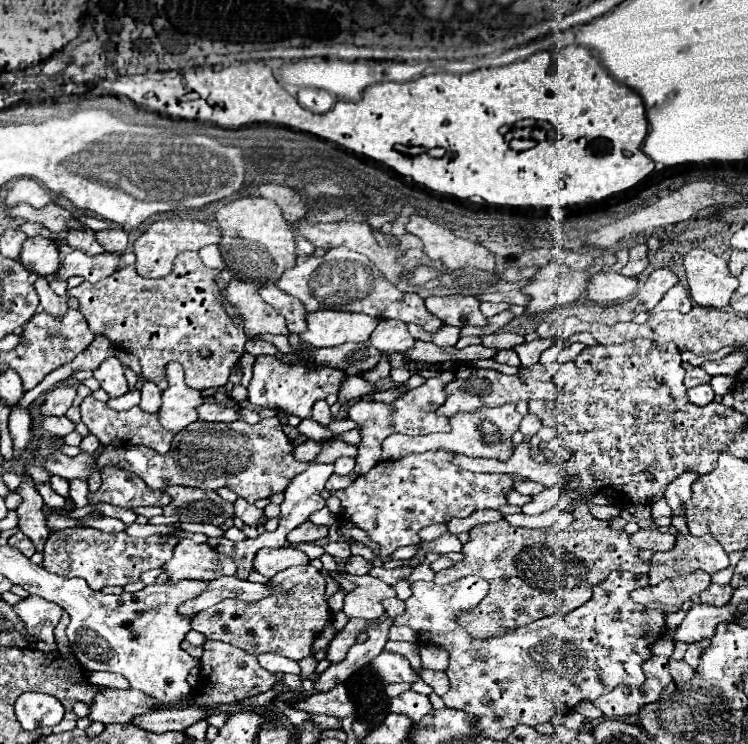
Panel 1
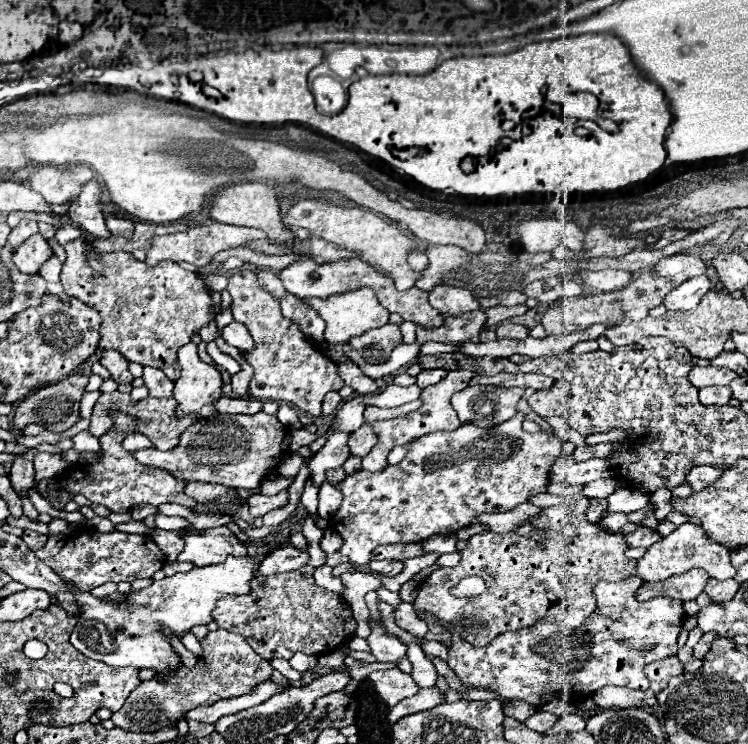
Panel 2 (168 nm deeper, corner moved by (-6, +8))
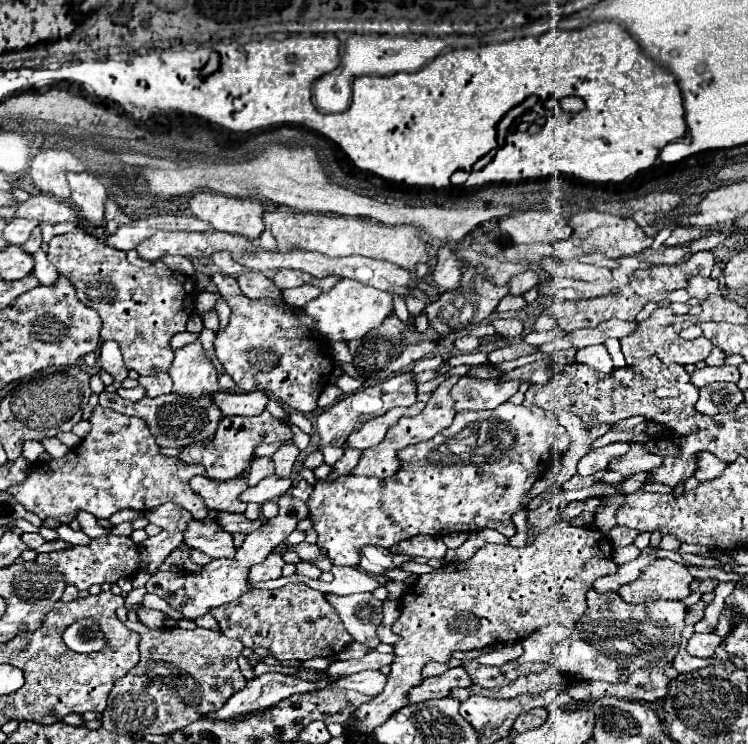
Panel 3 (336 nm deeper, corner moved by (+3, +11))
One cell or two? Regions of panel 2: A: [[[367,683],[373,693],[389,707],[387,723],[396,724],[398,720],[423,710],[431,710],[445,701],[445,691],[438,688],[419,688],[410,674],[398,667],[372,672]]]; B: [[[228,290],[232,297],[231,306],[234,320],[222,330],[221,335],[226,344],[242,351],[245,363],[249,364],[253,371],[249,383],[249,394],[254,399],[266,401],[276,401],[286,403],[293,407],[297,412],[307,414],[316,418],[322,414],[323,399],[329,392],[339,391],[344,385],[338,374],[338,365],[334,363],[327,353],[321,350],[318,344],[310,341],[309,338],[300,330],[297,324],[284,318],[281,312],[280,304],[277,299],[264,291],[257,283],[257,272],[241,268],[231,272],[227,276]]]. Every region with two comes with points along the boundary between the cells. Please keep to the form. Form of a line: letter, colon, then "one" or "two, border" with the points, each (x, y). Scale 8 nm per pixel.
A: two, border (419, 689), (411, 695), (404, 697), (389, 709)
B: two, border (234, 320), (239, 321), (247, 329), (254, 343), (250, 349), (242, 352)

